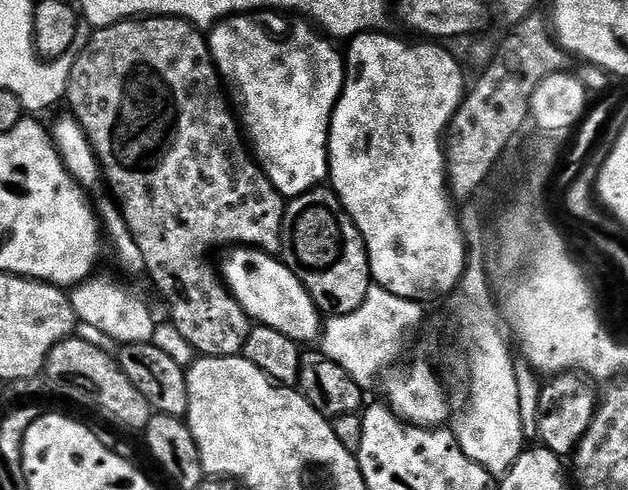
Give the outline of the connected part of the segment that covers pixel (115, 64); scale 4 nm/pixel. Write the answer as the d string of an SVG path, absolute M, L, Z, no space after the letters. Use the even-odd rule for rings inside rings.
M145 17L143 19L129 19L126 21L119 21L105 29L95 30L89 36L87 45L80 49L78 59L74 63L74 71L70 71L70 83L68 84L68 96L66 98L66 105L69 105L71 116L76 118L76 122L82 127L82 131L86 135L86 139L90 143L92 150L96 152L96 159L100 163L100 172L103 180L106 182L107 188L110 190L111 196L120 206L121 215L125 217L126 223L129 225L130 234L134 237L134 242L138 243L138 248L142 251L142 256L145 259L144 273L146 277L156 284L156 289L162 296L168 300L168 313L170 321L176 325L178 331L186 338L188 343L193 346L197 354L206 357L235 357L243 350L246 339L248 338L248 330L250 322L247 315L242 311L242 307L238 307L238 303L228 293L228 289L218 272L215 264L211 265L207 261L208 252L211 249L216 249L219 245L223 247L251 247L254 249L262 249L265 253L275 254L280 248L280 232L282 231L282 219L284 218L284 206L286 204L285 198L280 196L280 192L270 183L270 179L260 170L259 165L256 164L251 152L246 148L245 138L242 136L241 126L238 124L237 118L234 116L233 110L230 108L229 98L226 96L225 90L222 88L220 74L216 72L216 65L212 61L212 53L208 49L207 36L201 30L197 29L191 21L183 21L181 17Z

